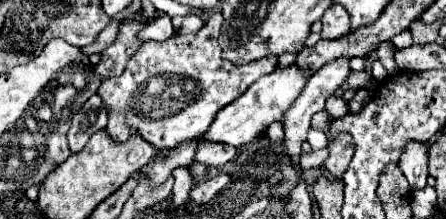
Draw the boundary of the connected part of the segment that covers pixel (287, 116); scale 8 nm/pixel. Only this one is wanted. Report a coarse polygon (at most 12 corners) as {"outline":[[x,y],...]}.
{"outline":[[350,59],[318,69],[284,113],[286,153],[294,163],[310,119],[350,75]]}

